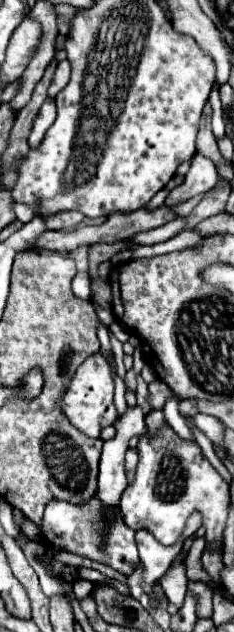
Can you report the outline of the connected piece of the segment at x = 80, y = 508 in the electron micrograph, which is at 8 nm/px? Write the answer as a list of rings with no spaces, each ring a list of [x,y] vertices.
[[[50,501],[50,505],[46,505],[42,523],[36,527],[42,545],[50,553],[54,547],[58,547],[62,551],[110,565],[122,575],[132,575],[140,565],[134,531],[122,521],[122,511],[114,509],[114,513],[102,513],[100,501],[88,501],[82,505],[74,505],[68,501]]]

